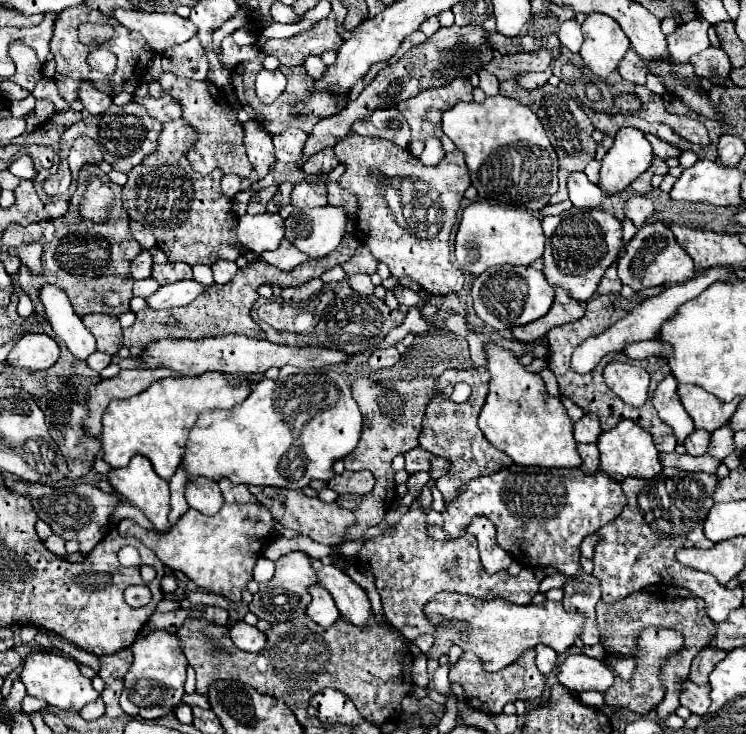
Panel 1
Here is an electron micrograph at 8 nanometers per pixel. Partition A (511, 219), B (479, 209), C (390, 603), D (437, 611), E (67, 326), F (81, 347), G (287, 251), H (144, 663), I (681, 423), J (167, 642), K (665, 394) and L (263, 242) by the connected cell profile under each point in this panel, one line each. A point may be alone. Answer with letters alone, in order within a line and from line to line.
A B
C
D
E F
G
H J
I K
L

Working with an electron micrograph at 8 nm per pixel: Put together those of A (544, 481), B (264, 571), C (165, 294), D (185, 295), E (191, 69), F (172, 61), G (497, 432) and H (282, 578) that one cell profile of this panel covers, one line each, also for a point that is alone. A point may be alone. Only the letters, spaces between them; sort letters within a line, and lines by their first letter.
A
B
C D
E F
G
H

